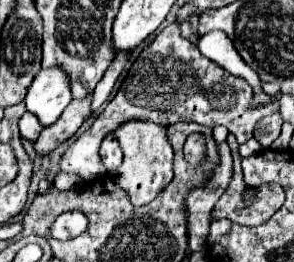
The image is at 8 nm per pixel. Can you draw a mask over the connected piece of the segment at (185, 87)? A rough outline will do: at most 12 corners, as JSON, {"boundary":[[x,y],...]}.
{"boundary":[[178,29],[160,31],[116,97],[60,157],[106,173],[104,135],[130,119],[224,125],[248,141],[278,99],[254,93]]}

